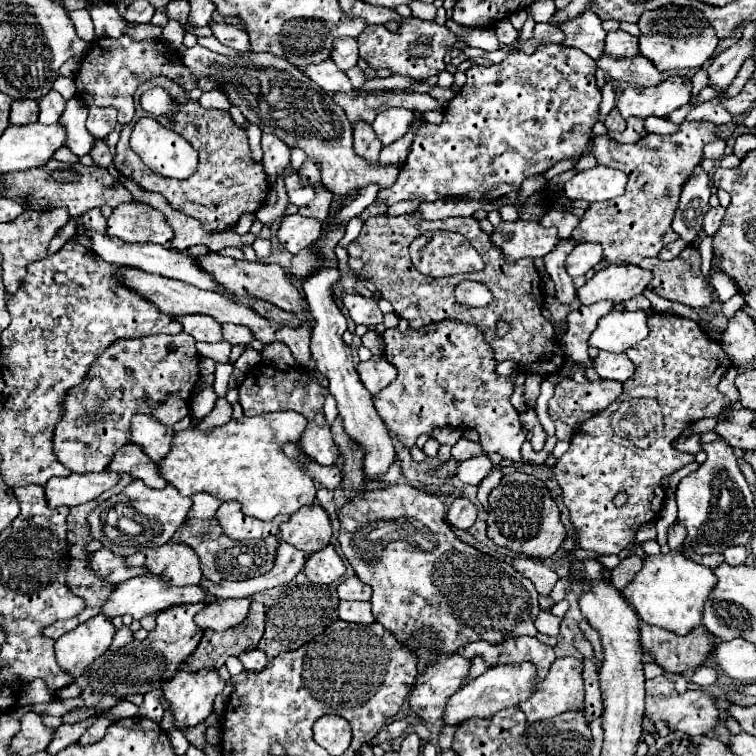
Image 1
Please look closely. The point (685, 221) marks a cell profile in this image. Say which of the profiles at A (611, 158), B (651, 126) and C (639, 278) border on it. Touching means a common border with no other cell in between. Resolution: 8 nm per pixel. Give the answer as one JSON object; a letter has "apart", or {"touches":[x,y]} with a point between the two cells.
{"A":{"touches":[678,202]},"B":"apart","C":"apart"}

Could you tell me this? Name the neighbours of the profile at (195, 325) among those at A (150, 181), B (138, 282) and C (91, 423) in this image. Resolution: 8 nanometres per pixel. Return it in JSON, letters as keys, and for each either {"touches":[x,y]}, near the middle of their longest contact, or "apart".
{"A":"apart","B":{"touches":[202,314]},"C":{"touches":[189,335]}}

